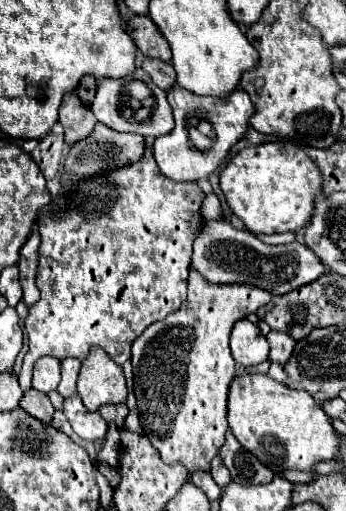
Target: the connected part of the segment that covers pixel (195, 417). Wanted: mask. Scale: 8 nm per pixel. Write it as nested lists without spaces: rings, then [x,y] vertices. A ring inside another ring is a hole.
[[[199,274],[189,276],[189,296],[179,310],[171,312],[165,320],[151,324],[133,342],[133,376],[135,396],[139,408],[139,420],[145,436],[159,450],[165,464],[183,464],[189,474],[211,470],[211,460],[217,456],[229,430],[227,424],[227,394],[235,376],[235,360],[229,350],[229,334],[237,320],[257,312],[271,300],[271,294],[263,288],[249,284],[211,284]]]

